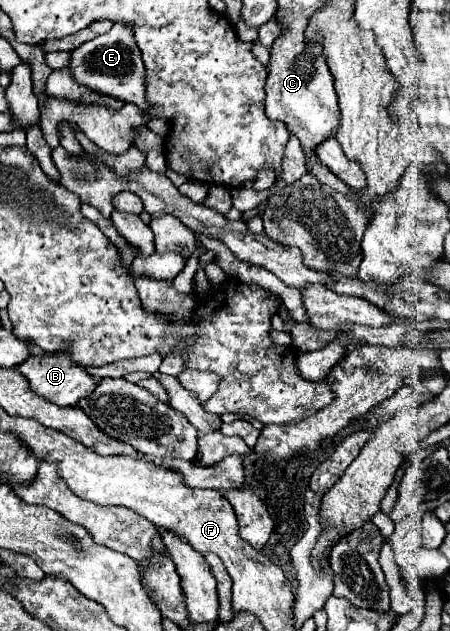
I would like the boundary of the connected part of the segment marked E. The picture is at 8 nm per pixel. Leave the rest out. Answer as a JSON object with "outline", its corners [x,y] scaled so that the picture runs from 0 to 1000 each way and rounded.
{"outline":[[[251,38],[251,44],[238,54],[216,57],[180,70],[176,76],[167,76],[158,82],[158,95],[149,108],[158,111],[158,120],[198,143],[211,143],[229,152],[247,152],[273,162],[296,162],[309,171],[327,168],[322,162],[322,105],[313,95],[313,82],[300,70],[296,51],[278,38]]]}

